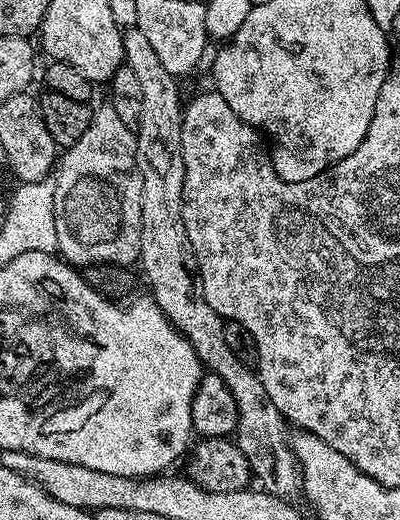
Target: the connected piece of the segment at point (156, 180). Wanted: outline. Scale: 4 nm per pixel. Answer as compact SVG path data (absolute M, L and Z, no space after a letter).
M127 28L123 30L123 57L125 64L133 68L137 75L137 81L141 84L141 116L135 143L137 152L137 168L143 181L141 192L141 252L139 253L138 265L143 266L143 274L147 277L149 293L155 299L156 304L161 308L163 315L172 322L185 336L185 340L192 346L193 352L198 356L199 361L210 373L221 376L225 380L225 388L235 401L237 412L237 428L233 440L245 452L245 460L249 460L249 468L254 481L268 494L278 498L290 499L290 494L298 495L303 485L303 477L299 474L299 461L291 450L289 441L289 428L285 423L283 413L269 400L269 392L265 392L265 384L261 384L258 373L252 367L237 360L237 356L229 348L225 340L225 320L205 300L202 289L197 281L197 271L191 257L191 245L189 236L185 232L185 220L183 219L183 185L185 184L185 160L183 159L183 145L181 144L181 128L183 127L184 103L179 102L179 86L176 75L170 74L161 64L157 52L149 45L149 40L138 28Z

